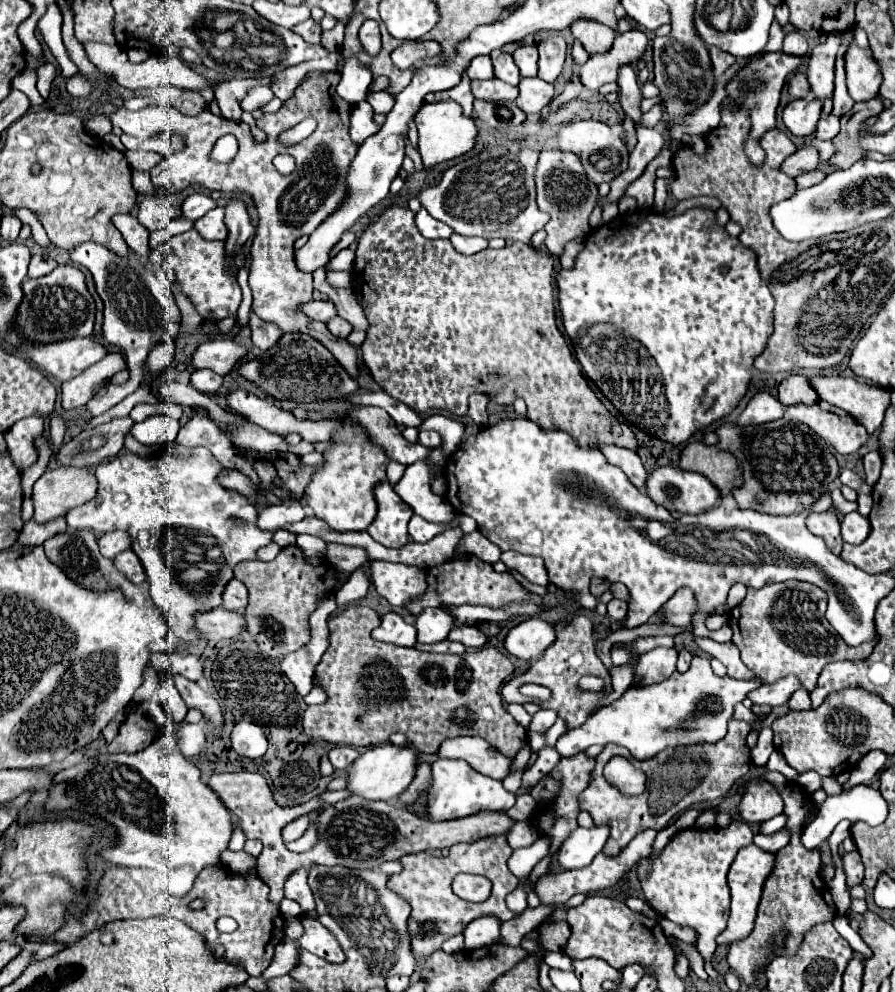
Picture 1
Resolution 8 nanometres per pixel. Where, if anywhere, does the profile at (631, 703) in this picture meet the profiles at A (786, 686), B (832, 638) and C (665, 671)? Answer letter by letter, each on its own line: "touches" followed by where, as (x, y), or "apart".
A: touches (753, 689)
B: touches (760, 678)
C: touches (655, 683)

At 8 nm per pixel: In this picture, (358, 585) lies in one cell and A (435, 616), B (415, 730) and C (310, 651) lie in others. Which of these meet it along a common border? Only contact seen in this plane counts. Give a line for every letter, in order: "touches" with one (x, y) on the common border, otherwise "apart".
A: apart
B: touches (348, 604)
C: touches (335, 601)

